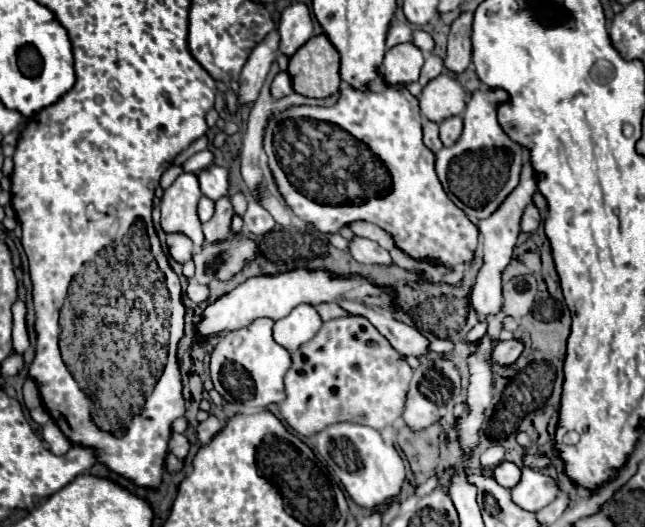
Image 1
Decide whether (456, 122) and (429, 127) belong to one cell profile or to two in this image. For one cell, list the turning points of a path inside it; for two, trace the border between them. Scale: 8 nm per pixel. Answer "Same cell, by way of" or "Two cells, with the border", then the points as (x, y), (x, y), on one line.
Two cells, with the border (439, 125), (440, 140), (442, 140), (442, 142), (444, 143), (444, 147)

